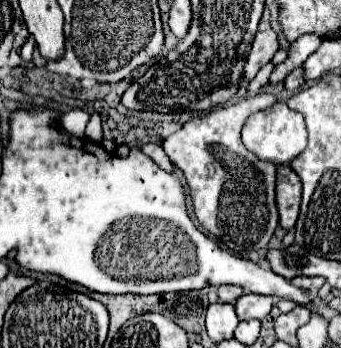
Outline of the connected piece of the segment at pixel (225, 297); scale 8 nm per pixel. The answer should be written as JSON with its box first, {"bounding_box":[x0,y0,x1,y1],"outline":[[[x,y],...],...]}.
{"bounding_box":[218,285,244,303],"outline":[[[220,285],[218,287],[218,297],[222,303],[236,303],[236,299],[244,293],[242,287],[236,285]]]}

